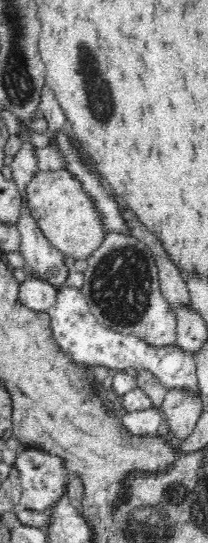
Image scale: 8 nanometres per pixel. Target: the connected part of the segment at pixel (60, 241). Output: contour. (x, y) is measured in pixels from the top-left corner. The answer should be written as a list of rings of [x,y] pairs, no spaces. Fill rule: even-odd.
[[[68,170],[40,171],[27,187],[27,204],[50,243],[62,254],[85,263],[102,245],[106,231],[95,201]]]

